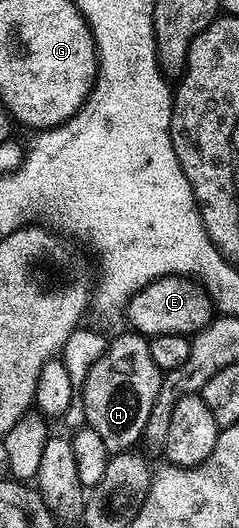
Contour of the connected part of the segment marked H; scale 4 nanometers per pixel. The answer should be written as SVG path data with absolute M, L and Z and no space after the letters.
M126 331L108 344L104 353L88 371L82 385L86 424L101 439L105 439L108 454L130 450L140 444L145 423L149 423L149 411L157 399L157 391L163 382L163 373L153 363L149 352L149 340L142 333Z

